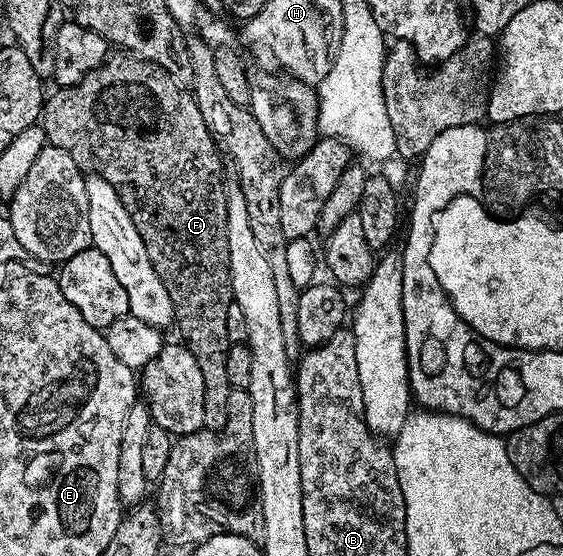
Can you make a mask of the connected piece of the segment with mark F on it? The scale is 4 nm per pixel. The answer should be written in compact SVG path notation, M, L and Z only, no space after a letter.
M116 52L103 66L94 68L77 86L61 86L47 95L42 125L47 145L62 148L82 172L92 169L118 192L122 204L146 244L146 252L166 288L176 313L174 322L184 333L183 345L198 360L206 384L204 429L221 430L230 420L228 401L233 387L226 380L226 352L230 345L226 316L232 301L230 244L226 240L226 181L220 175L221 151L206 128L195 97L153 64L132 52Z

